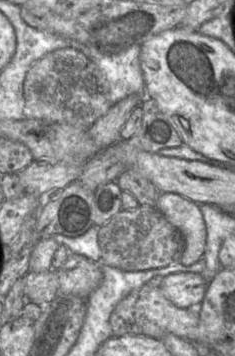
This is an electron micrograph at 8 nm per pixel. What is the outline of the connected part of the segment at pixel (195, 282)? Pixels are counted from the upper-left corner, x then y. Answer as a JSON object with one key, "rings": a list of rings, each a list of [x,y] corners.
{"rings":[[[176,272],[163,278],[160,289],[177,307],[197,308],[204,298],[207,283],[204,274]]]}

